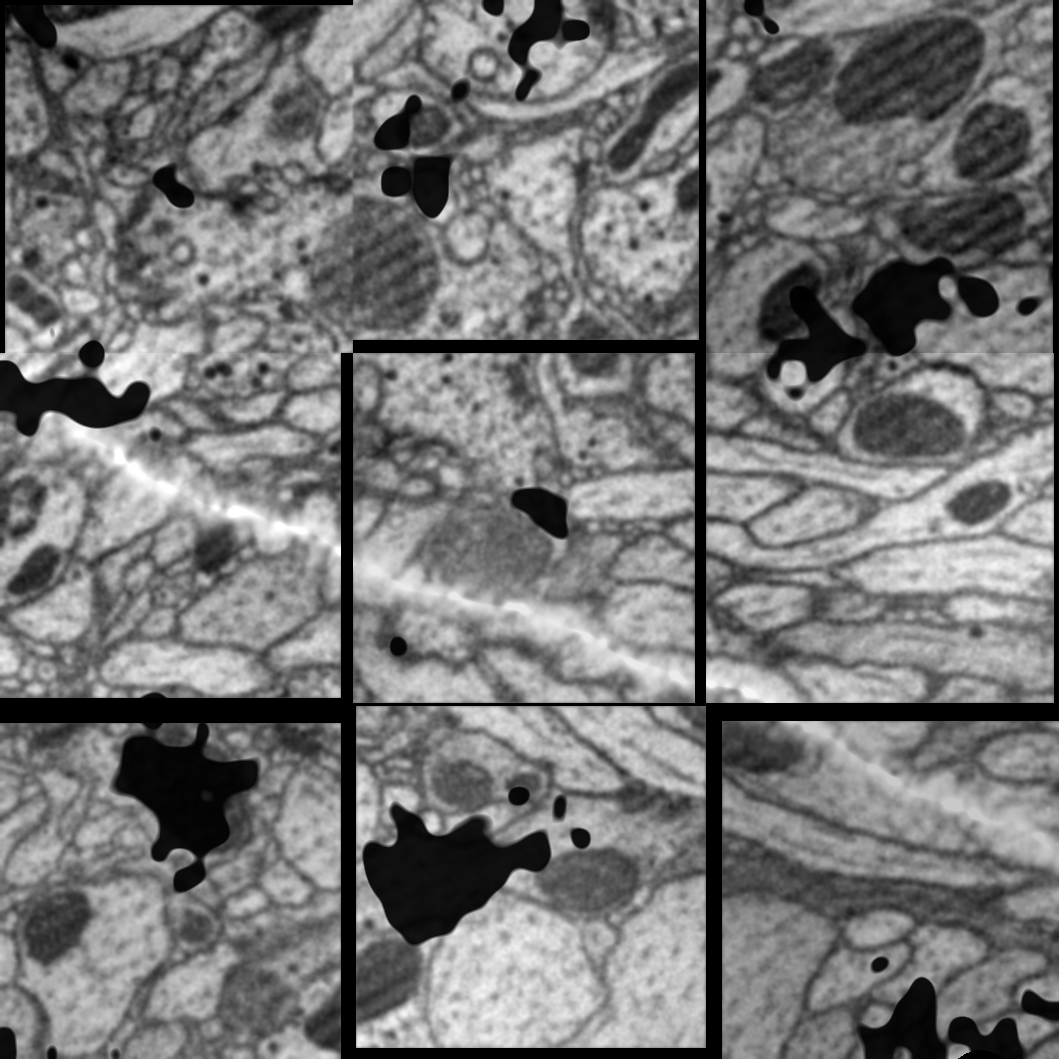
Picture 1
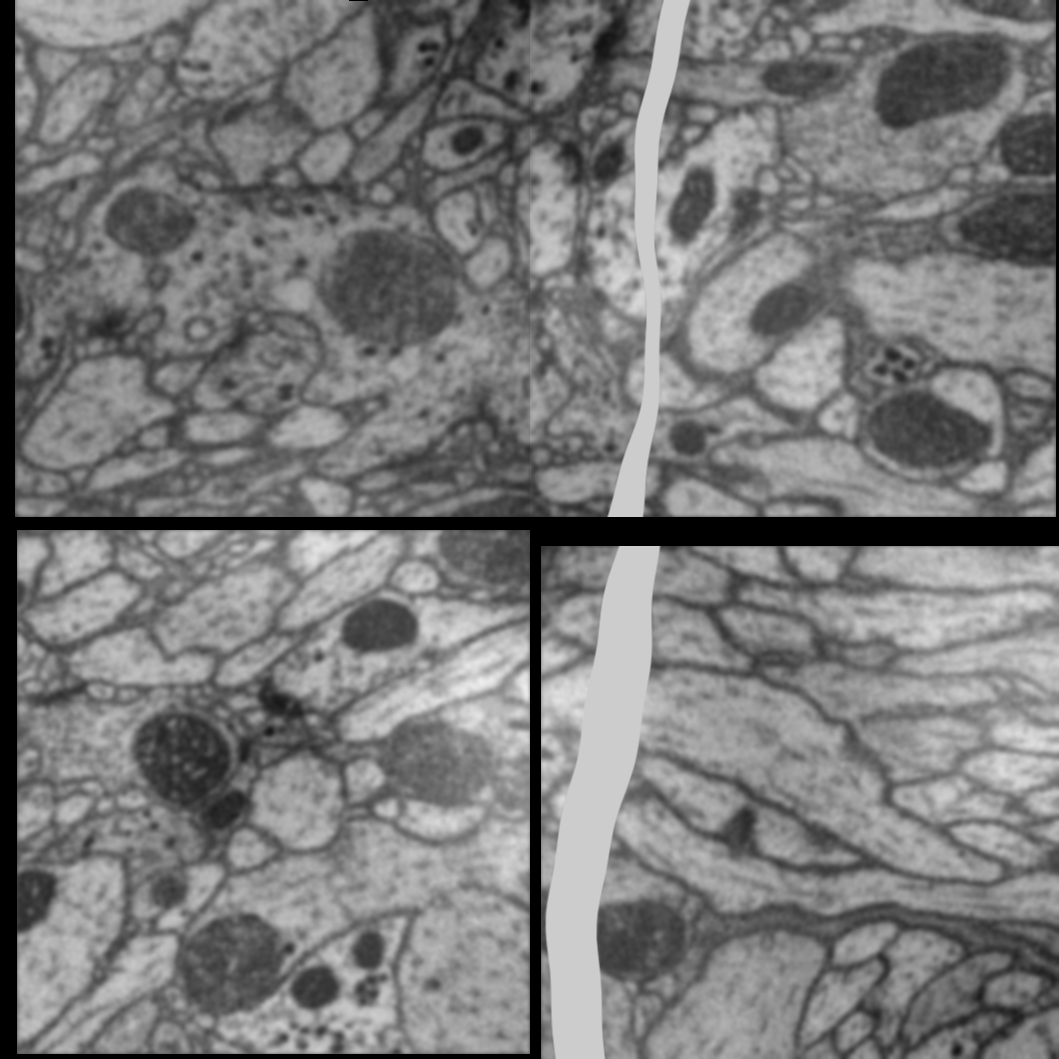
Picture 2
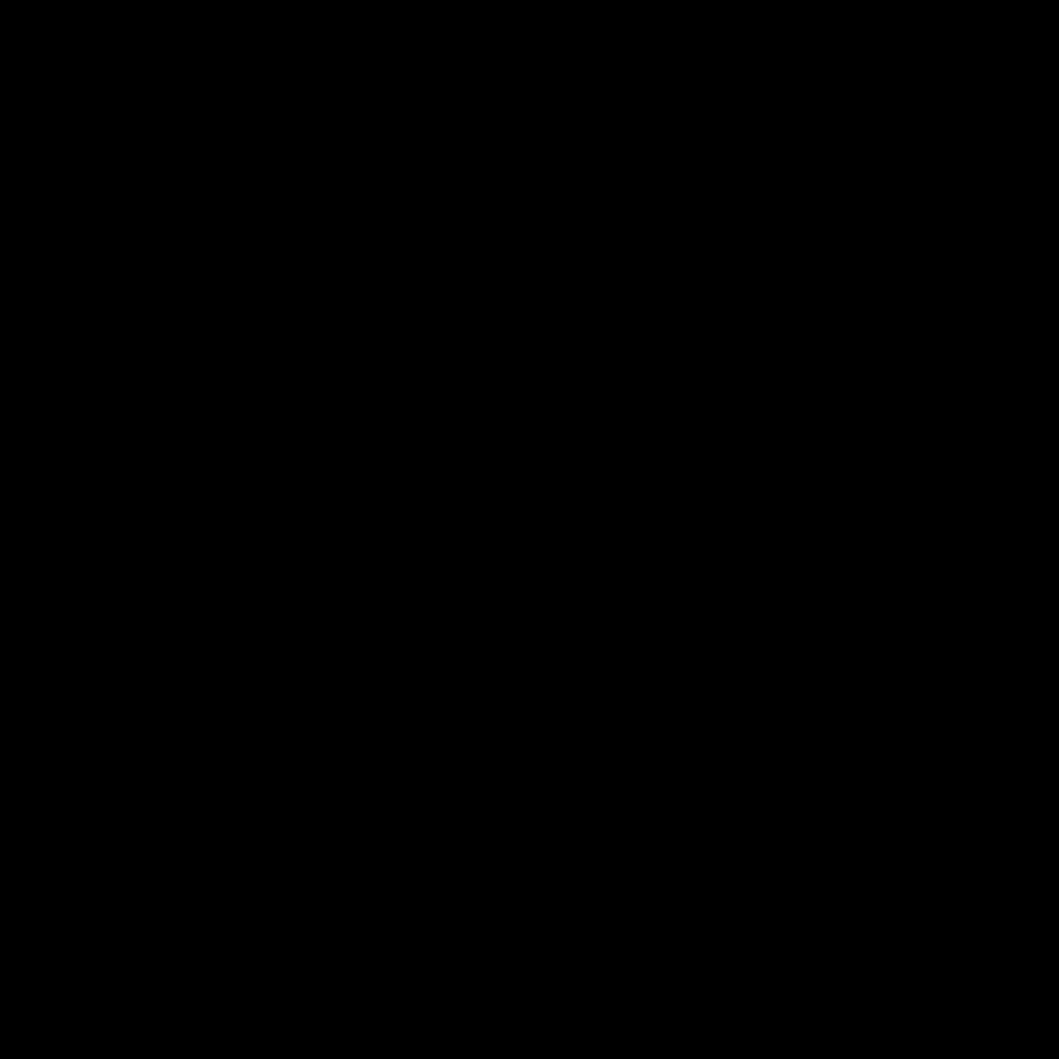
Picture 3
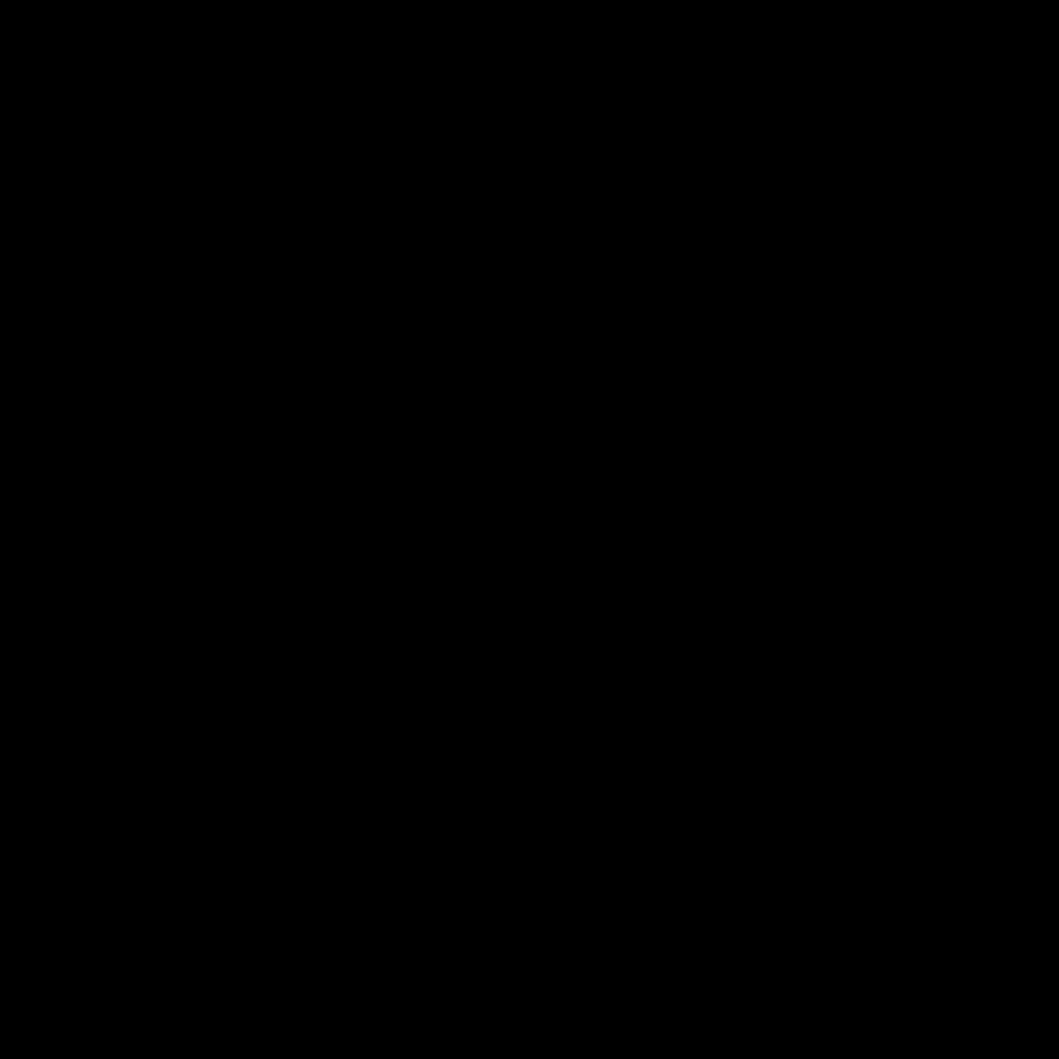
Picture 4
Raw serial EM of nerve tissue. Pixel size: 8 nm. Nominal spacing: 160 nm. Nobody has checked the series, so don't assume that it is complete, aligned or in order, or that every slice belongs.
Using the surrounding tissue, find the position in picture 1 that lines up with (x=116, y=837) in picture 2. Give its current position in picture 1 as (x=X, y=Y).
(x=125, y=872)

